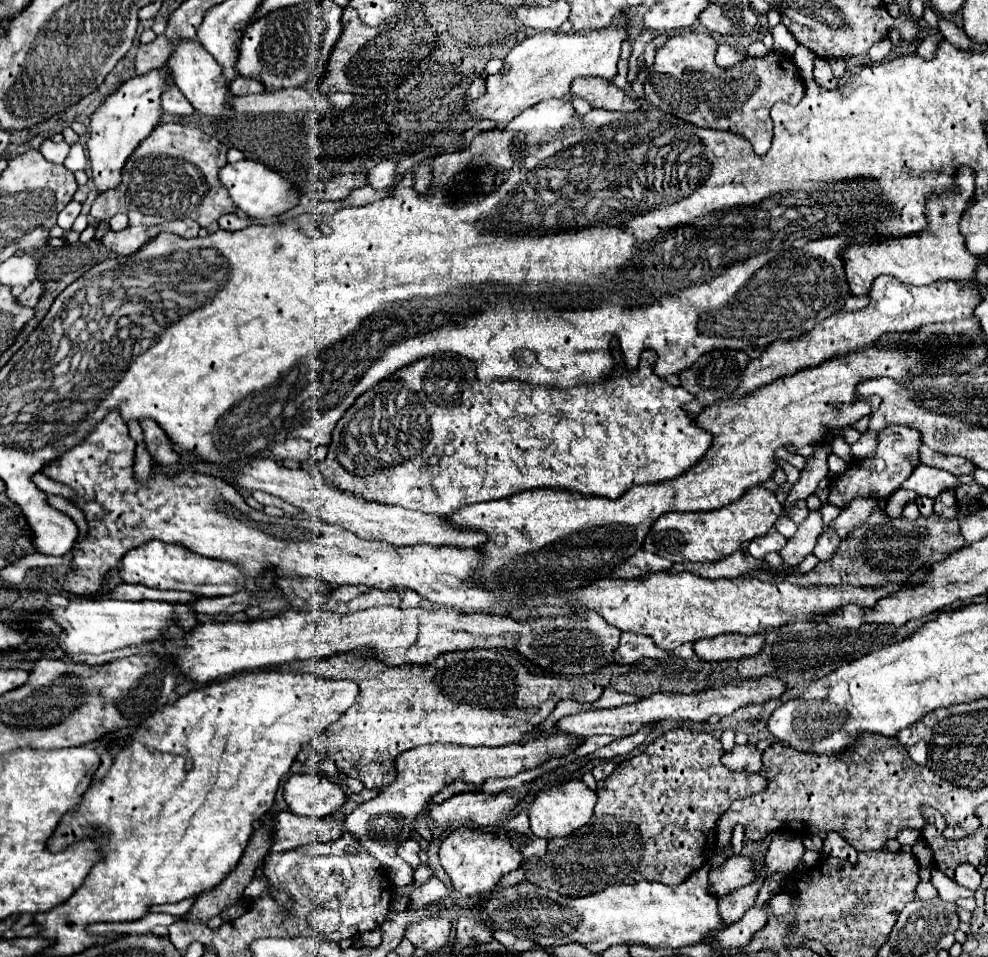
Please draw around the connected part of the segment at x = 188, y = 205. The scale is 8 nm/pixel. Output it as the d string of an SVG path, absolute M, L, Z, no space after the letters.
M158 124L154 132L136 148L122 170L122 184L116 190L100 194L90 214L96 220L108 220L118 212L144 212L152 216L164 216L166 220L192 218L208 232L218 230L218 218L222 214L236 212L236 204L228 196L228 190L218 178L218 170L228 162L228 146L216 138L184 126L184 124Z

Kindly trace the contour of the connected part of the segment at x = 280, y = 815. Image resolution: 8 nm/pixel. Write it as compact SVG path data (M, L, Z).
M352 794L348 796L344 808L320 820L296 816L292 812L274 812L276 842L272 844L272 850L286 852L286 850L294 850L304 844L330 842L330 840L340 838L344 834L344 816L362 802L364 802L362 794Z

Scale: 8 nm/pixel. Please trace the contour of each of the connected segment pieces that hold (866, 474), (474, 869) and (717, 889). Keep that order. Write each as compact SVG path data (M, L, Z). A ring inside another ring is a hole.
M890 424L888 428L878 432L878 446L876 452L864 460L852 462L844 474L840 474L836 480L840 482L838 490L842 492L842 499L836 498L837 489L829 486L831 492L827 503L843 508L848 500L852 498L886 498L890 496L896 488L902 486L902 482L912 474L912 470L918 464L918 446L922 444L920 432L908 426L898 426Z
M462 826L440 844L440 862L462 896L478 896L480 892L494 888L502 876L520 866L520 852L506 840L500 840L492 830Z
M732 856L720 868L712 868L708 874L708 886L712 896L722 898L728 892L734 892L756 878L754 862L744 856Z

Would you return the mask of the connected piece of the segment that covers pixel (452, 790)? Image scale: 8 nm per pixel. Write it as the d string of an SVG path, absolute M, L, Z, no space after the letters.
M456 780L456 784L448 784L448 788L444 788L444 792L440 792L440 796L432 796L432 802L428 802L428 806L430 804L440 804L440 802L448 800L450 796L460 794L464 790L468 790L468 784L460 784L460 780Z

